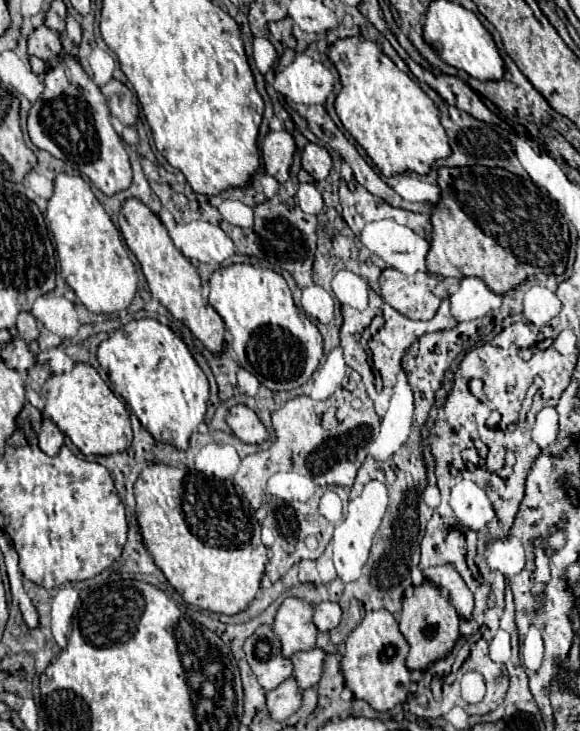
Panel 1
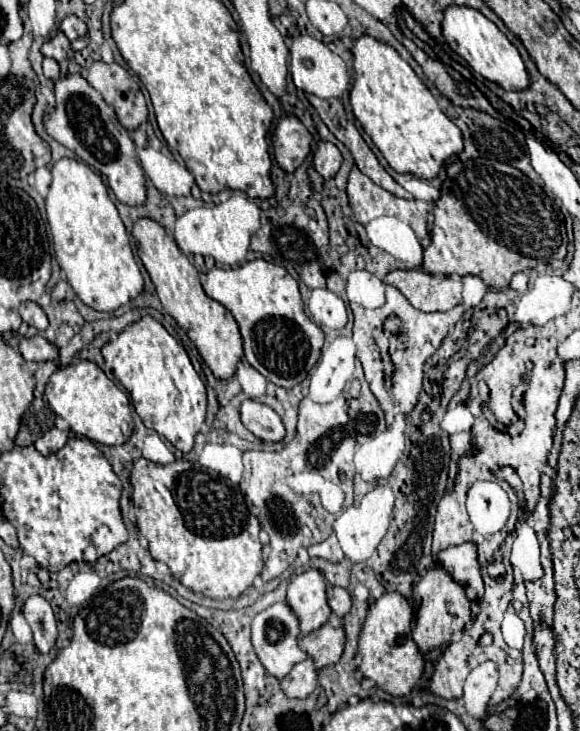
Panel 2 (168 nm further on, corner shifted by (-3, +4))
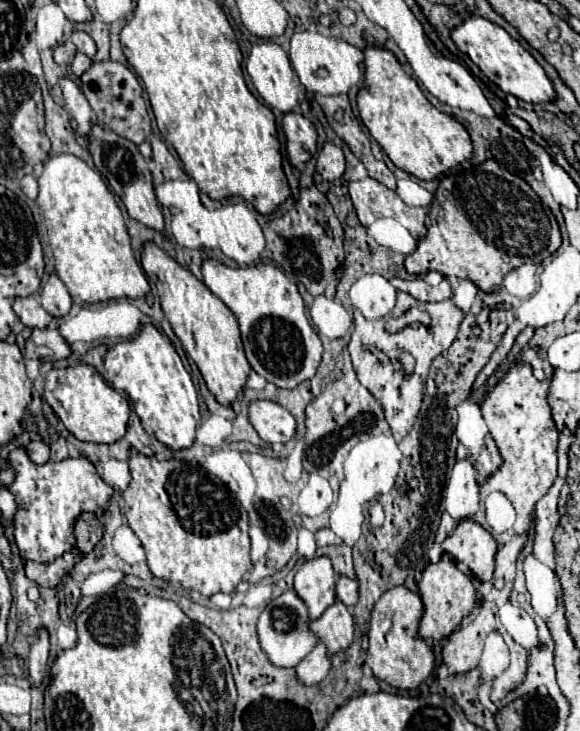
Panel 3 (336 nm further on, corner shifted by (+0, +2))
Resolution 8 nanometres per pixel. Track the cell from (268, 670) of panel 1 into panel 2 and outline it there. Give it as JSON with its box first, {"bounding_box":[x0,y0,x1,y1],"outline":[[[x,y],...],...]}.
{"bounding_box":[251,601,307,679],"outline":[[[285,601],[275,603],[275,605],[267,607],[265,611],[257,613],[257,617],[253,619],[251,631],[253,631],[253,637],[251,637],[253,647],[255,647],[255,653],[257,653],[259,661],[277,679],[283,679],[295,663],[301,663],[303,659],[307,659],[307,653],[303,649],[299,649],[299,633],[301,633],[299,619]]]}

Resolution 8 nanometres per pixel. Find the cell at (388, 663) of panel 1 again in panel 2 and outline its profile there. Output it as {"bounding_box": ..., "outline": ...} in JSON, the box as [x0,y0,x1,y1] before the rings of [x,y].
{"bounding_box":[359,591,425,697],"outline":[[[389,591],[369,607],[363,631],[359,635],[359,671],[363,673],[363,677],[373,679],[383,691],[395,697],[407,695],[423,675],[425,667],[423,653],[411,637],[411,621],[413,607],[409,605],[409,601],[401,593]]]}

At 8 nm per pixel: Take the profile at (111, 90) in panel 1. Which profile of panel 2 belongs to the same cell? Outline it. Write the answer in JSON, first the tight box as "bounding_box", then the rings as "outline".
{"bounding_box":[87,61,147,131],"outline":[[[95,61],[87,71],[87,81],[101,93],[105,103],[113,107],[119,123],[127,131],[135,131],[147,121],[147,105],[143,91],[131,73],[121,65]]]}

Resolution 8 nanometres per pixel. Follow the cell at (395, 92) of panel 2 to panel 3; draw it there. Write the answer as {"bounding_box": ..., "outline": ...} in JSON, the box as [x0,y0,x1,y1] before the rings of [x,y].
{"bounding_box":[358,49,472,181],"outline":[[[364,49],[364,85],[358,91],[358,113],[370,135],[378,141],[390,161],[422,181],[432,181],[436,175],[472,157],[472,141],[468,131],[450,115],[438,111],[422,93],[396,55],[388,49]]]}

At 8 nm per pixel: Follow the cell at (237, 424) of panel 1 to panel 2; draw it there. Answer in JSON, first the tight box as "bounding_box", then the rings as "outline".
{"bounding_box":[241,399,285,441],"outline":[[[245,399],[241,405],[241,421],[243,425],[261,441],[283,441],[285,437],[285,425],[281,417],[267,407],[265,403],[259,403],[255,399]]]}

